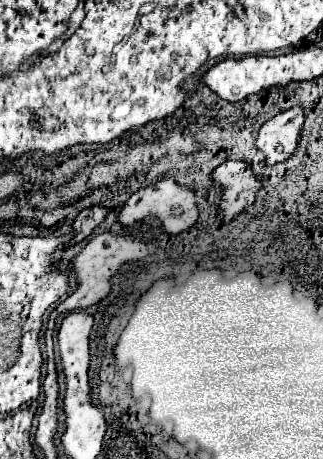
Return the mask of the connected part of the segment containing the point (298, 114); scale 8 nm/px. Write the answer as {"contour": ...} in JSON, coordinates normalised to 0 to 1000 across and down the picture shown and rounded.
{"contour":[[[910,231],[811,270],[793,301],[793,322],[824,336],[830,357],[879,353],[916,331],[941,257],[941,235]]]}

